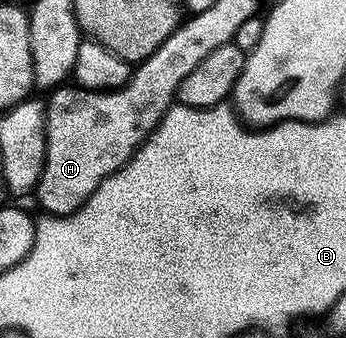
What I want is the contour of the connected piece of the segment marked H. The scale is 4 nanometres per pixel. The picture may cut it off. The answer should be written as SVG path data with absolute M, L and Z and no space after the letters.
M142 65L133 70L130 82L123 89L95 91L81 87L62 87L51 92L45 102L46 111L46 166L36 190L38 205L43 214L52 217L70 217L88 203L88 199L113 173L120 170L144 142L153 135L158 124L172 108L172 81L166 67Z

